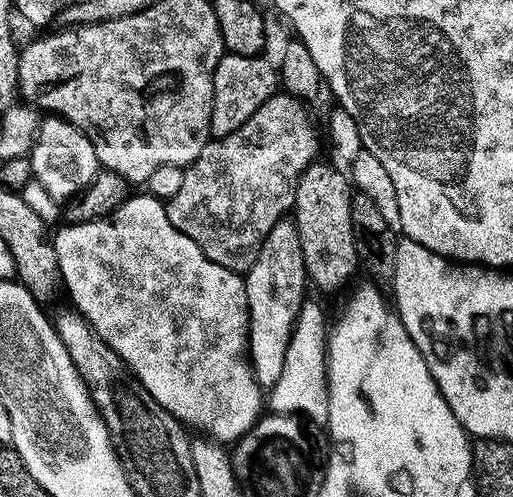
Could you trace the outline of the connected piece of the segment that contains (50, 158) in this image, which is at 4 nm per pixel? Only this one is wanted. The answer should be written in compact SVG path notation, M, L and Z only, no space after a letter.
M47 116L37 126L34 143L29 155L34 181L44 186L45 192L56 200L71 200L86 191L100 173L97 152L93 144L71 122L58 116Z

